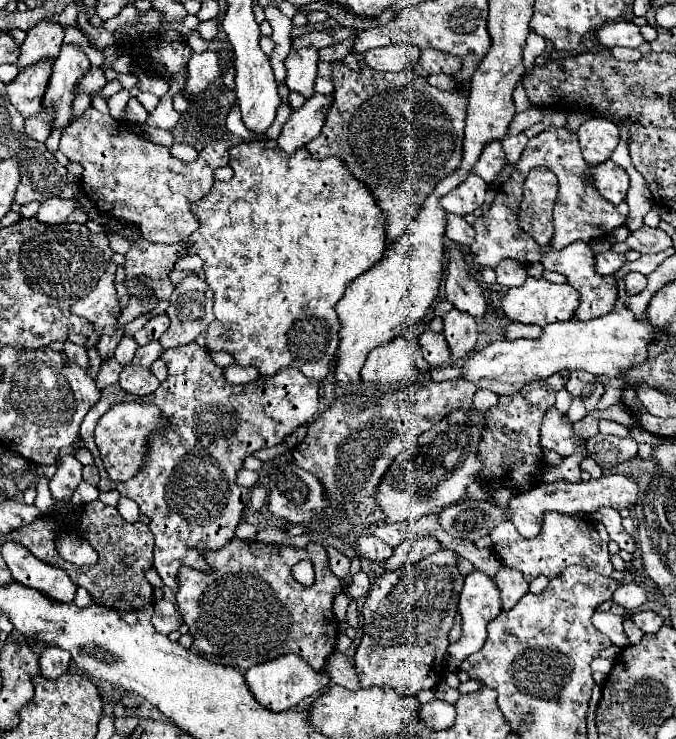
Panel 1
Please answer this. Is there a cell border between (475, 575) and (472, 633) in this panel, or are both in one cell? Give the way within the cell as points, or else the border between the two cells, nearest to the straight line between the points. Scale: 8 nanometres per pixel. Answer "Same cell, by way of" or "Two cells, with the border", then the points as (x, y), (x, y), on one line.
Same cell, by way of (479, 600)

